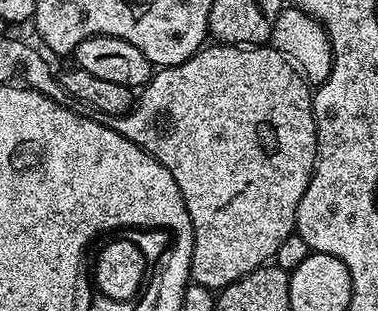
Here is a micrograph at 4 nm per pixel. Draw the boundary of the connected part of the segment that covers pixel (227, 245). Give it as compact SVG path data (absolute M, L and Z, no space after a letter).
M220 43L206 44L191 59L178 65L158 68L140 90L139 96L133 102L133 108L118 117L107 115L103 120L107 127L119 131L123 139L131 139L131 143L135 143L140 149L159 159L159 163L163 163L163 167L171 171L171 179L179 183L179 191L183 195L183 203L187 203L187 215L191 215L193 228L193 250L189 268L192 284L202 285L214 291L226 289L243 275L272 262L283 244L283 239L287 239L287 235L291 235L296 230L299 199L303 199L303 191L307 191L307 183L317 162L317 128L313 118L313 93L309 82L305 80L297 66L277 49Z

